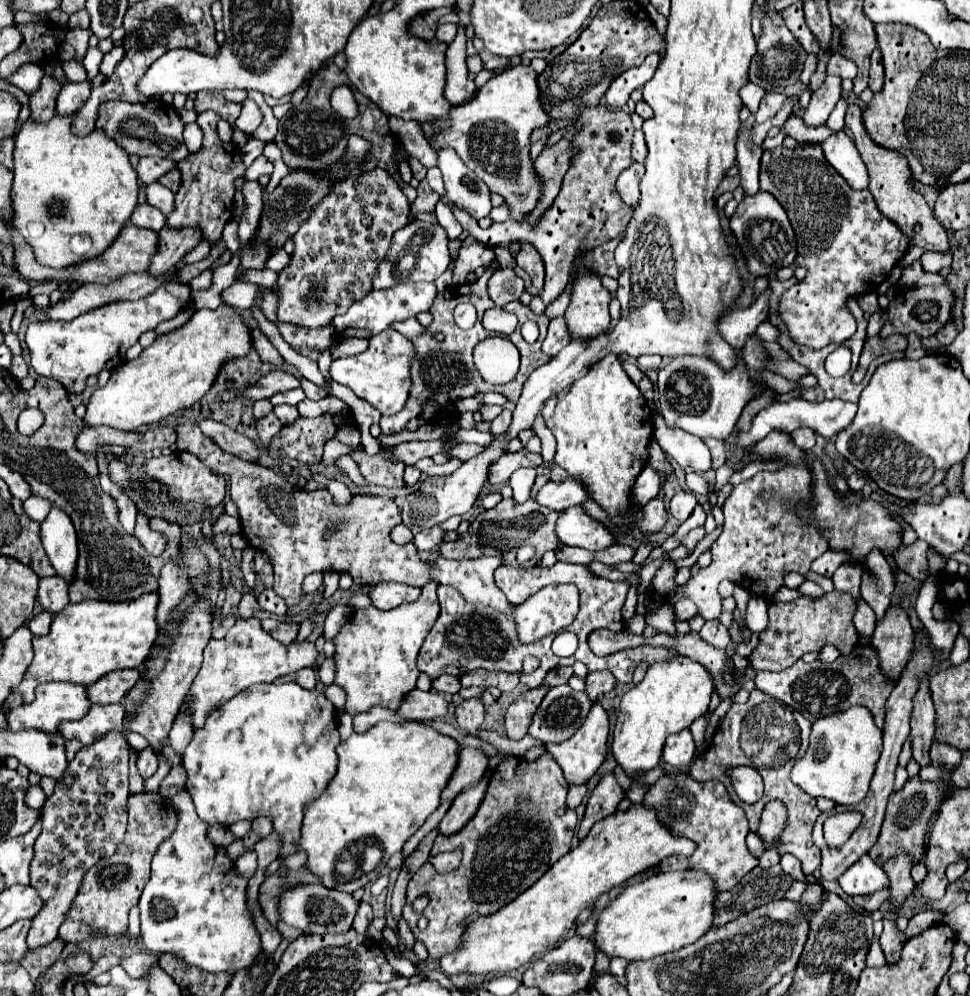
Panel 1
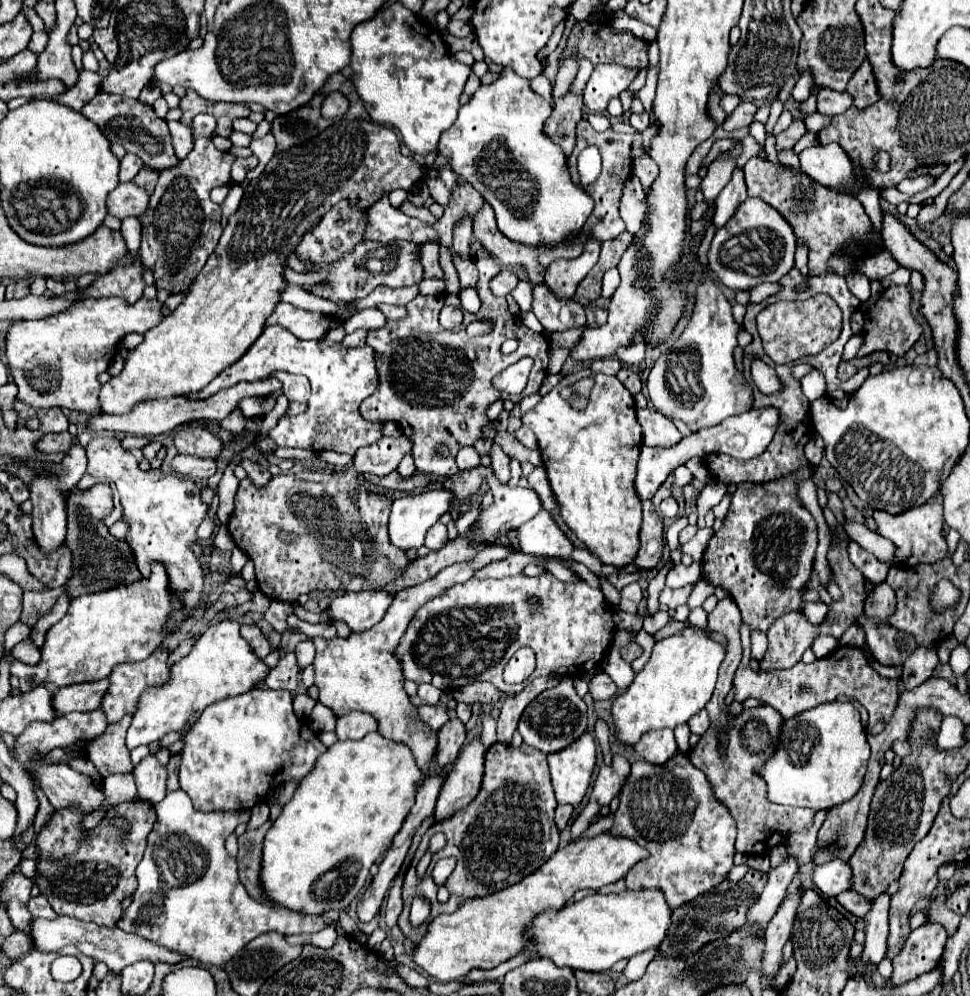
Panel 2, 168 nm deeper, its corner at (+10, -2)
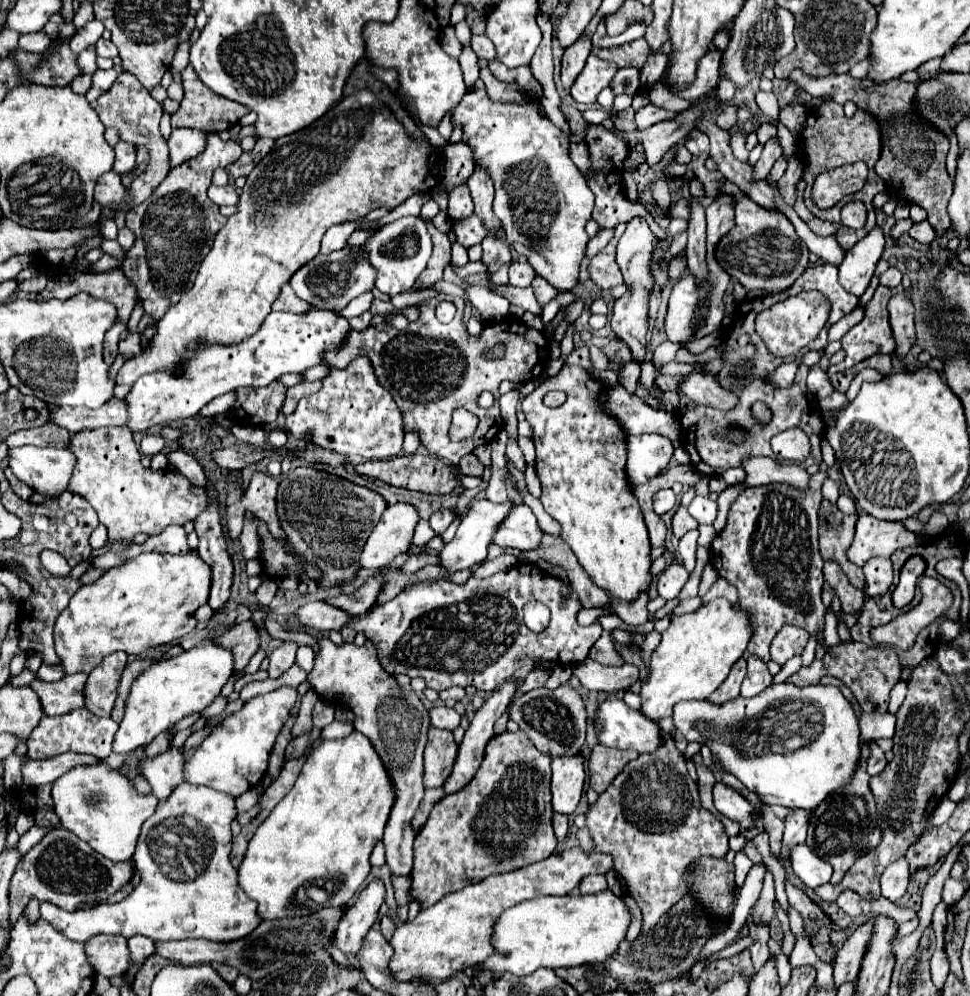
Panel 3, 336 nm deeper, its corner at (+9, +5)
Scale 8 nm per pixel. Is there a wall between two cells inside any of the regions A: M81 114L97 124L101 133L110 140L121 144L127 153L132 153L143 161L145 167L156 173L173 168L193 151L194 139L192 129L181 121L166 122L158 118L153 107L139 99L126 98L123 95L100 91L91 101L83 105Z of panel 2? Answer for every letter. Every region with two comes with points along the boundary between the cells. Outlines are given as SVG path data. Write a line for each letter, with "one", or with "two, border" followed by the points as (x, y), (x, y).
A: two, border (167, 122), (172, 149), (180, 160)

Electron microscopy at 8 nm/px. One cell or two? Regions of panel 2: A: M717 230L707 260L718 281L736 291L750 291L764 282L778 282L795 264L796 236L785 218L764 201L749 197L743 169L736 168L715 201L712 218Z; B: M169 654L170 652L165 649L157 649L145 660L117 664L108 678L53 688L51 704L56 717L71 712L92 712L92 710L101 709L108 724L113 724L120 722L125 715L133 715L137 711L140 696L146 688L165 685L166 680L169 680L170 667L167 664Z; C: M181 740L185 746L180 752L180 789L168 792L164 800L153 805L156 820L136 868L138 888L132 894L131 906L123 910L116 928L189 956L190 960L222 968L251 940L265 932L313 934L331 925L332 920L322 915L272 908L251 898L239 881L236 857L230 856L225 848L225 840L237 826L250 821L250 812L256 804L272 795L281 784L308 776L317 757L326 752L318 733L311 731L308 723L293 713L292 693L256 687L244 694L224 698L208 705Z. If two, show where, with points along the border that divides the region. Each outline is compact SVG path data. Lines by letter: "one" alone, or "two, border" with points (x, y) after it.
A: two, border (749, 197), (736, 208), (724, 226), (717, 231)
B: two, border (108, 678), (108, 686), (101, 697), (100, 708)
C: two, border (179, 789), (186, 794), (192, 805), (201, 811), (243, 808), (250, 811)

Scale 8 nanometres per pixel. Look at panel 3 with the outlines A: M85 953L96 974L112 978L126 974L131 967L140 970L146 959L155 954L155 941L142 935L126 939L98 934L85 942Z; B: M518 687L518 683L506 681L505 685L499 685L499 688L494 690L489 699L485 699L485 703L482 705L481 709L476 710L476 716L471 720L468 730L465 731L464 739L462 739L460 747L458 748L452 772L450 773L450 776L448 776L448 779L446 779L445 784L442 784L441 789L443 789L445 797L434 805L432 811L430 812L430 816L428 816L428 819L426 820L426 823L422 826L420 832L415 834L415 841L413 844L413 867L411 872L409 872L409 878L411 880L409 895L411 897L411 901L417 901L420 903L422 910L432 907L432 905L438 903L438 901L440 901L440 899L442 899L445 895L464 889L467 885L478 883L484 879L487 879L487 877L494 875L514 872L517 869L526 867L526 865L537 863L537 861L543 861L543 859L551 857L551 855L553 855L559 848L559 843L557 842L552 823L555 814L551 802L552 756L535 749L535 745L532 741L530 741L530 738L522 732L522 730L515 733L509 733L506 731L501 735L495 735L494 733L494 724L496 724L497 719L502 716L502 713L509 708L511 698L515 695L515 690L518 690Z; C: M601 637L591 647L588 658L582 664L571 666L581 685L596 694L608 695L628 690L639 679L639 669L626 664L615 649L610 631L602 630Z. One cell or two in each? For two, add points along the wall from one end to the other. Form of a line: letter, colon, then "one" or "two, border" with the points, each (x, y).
A: two, border (127, 939), (126, 946), (131, 966)
B: two, border (494, 734), (485, 746), (483, 759), (474, 776), (461, 789), (445, 795)
C: two, border (588, 658), (593, 658), (608, 666), (620, 666), (625, 663)

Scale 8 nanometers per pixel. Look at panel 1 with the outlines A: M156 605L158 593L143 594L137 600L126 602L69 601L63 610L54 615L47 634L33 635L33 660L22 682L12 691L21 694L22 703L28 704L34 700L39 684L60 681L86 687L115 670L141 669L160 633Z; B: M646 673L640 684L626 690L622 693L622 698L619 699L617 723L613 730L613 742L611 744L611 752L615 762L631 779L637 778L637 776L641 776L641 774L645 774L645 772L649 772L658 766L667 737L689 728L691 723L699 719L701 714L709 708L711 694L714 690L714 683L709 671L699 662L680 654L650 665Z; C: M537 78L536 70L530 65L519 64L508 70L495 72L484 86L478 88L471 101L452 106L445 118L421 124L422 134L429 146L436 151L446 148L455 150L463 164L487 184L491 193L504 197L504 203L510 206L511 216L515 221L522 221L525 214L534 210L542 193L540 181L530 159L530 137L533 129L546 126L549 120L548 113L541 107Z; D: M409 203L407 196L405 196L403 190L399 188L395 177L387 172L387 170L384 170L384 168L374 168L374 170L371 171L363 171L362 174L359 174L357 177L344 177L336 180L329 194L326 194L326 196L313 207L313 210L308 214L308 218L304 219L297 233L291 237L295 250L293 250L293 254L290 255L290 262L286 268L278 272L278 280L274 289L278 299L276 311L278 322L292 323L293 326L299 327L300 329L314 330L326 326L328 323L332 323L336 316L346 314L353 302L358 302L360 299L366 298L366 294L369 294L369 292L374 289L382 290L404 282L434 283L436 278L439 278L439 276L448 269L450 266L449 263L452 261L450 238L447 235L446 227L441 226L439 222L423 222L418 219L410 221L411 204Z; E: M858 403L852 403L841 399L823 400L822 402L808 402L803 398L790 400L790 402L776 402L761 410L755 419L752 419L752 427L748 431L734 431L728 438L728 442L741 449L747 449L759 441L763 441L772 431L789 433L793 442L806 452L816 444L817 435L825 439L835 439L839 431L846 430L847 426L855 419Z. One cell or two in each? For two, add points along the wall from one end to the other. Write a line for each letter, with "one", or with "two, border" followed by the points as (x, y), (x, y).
A: one
B: one
C: one
D: two, border (410, 222), (392, 235), (386, 256), (378, 264), (371, 279), (374, 288)
E: two, border (790, 433), (796, 427), (805, 426), (817, 434)

